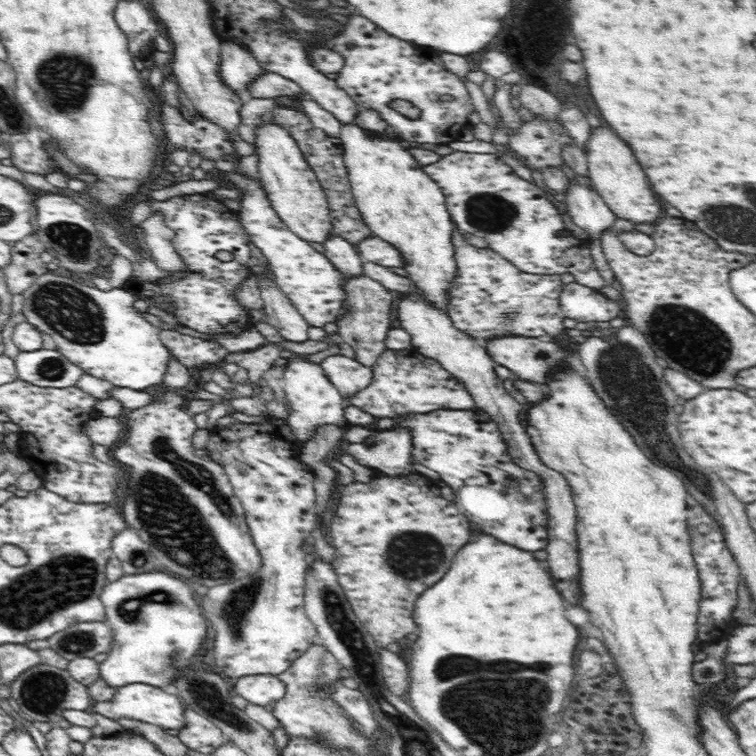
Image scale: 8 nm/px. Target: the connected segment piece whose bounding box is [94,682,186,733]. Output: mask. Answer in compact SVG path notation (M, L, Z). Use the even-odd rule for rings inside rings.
M128 684L123 687L117 687L114 699L111 702L100 702L94 706L94 713L100 714L108 719L118 720L126 717L150 723L165 728L173 733L186 726L184 718L185 707L181 704L179 697L172 690L162 690L154 688L148 684Z

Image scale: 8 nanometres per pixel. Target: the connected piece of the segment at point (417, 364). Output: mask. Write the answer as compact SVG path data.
M414 348L408 350L385 349L372 367L372 382L347 398L346 405L356 406L380 418L394 420L406 414L428 414L448 410L476 410L472 395L437 360L420 354Z

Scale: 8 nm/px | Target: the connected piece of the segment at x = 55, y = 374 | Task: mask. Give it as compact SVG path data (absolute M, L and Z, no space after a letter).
M57 349L20 351L13 361L20 380L42 388L70 388L84 374L79 366L72 364Z

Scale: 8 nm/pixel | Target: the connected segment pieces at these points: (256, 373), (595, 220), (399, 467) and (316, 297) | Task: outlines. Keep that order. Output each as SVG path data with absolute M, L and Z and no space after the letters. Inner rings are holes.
M269 343L256 350L229 352L221 362L236 362L248 372L248 380L258 384L262 374L276 364L280 358L280 348Z
M577 175L577 181L570 182L565 194L565 204L574 224L588 234L589 242L594 242L614 228L616 216L598 192L589 186L590 182Z
M394 426L391 429L376 430L372 445L350 443L346 453L356 458L358 464L372 468L374 472L396 476L410 474L412 470L412 439L410 429Z
M238 170L225 174L233 188L243 191L238 211L242 227L248 233L249 240L267 258L279 290L292 302L309 326L324 328L328 322L335 322L342 303L346 301L346 275L338 271L324 253L316 251L308 241L302 240L283 224L271 207L266 193L262 191L258 179L248 179L240 175Z

